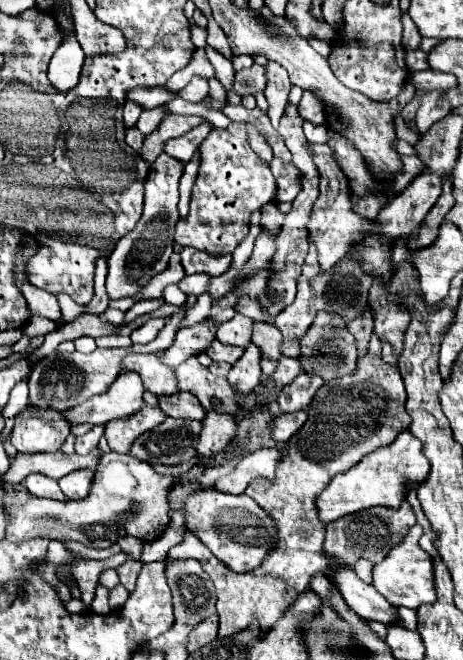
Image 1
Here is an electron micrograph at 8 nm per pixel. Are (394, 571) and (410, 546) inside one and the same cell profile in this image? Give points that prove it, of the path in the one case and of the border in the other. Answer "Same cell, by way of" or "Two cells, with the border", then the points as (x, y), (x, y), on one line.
Same cell, by way of (401, 556)

